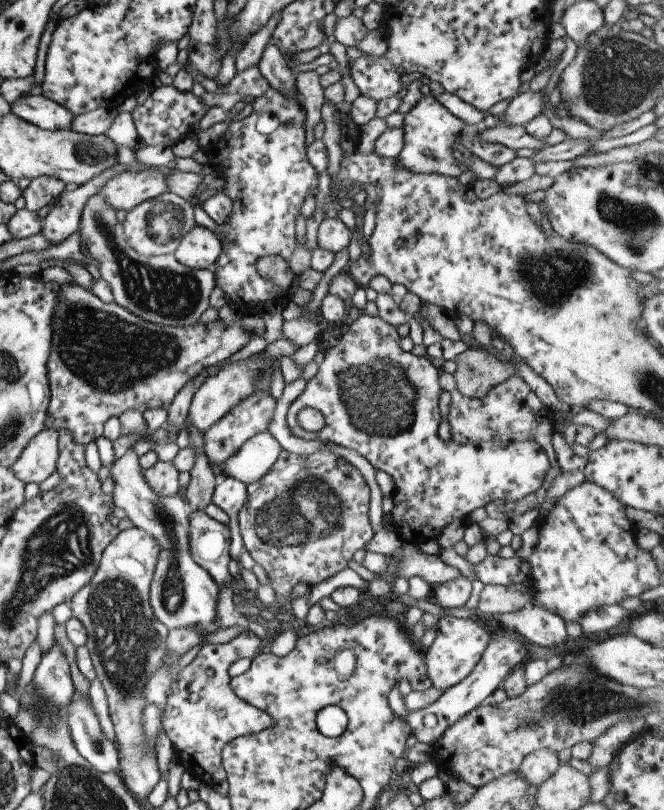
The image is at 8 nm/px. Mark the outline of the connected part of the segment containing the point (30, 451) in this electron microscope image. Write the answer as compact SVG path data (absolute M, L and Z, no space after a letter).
M46 428L40 432L11 467L14 475L24 483L42 484L57 470L58 442L58 431Z

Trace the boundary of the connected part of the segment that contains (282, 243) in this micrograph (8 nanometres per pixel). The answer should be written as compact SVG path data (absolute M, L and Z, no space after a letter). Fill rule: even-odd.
M269 88L269 90L262 94L260 97L255 97L253 106L248 109L246 112L242 112L243 115L236 118L235 122L230 123L228 126L228 130L220 136L218 142L214 142L213 144L208 144L204 149L204 153L208 157L208 163L206 165L206 169L210 171L215 171L217 175L221 176L224 179L224 187L222 192L230 198L231 204L233 208L231 209L231 214L227 217L226 222L222 224L218 224L218 238L221 241L222 253L218 256L216 260L216 270L214 270L215 284L225 295L227 302L237 307L237 305L244 303L248 304L248 306L260 306L263 310L266 302L270 302L270 300L274 301L274 303L278 302L280 298L283 296L283 291L274 283L272 280L263 278L256 269L256 262L260 260L260 258L266 256L278 256L281 257L284 261L289 261L292 256L294 250L297 245L297 237L296 237L296 218L301 214L300 210L304 201L306 200L306 196L308 194L317 195L318 194L318 172L312 167L309 159L307 158L307 146L306 146L306 117L307 113L305 112L305 108L303 103L299 103L293 99L293 96L290 95L287 97L284 93L276 91L274 88Z

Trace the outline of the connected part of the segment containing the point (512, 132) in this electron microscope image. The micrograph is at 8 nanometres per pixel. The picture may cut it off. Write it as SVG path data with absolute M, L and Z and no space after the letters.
M499 123L495 128L485 129L480 127L481 138L490 143L499 143L511 150L518 151L528 148L538 152L545 144L545 138L531 138L526 132L524 126L506 125Z

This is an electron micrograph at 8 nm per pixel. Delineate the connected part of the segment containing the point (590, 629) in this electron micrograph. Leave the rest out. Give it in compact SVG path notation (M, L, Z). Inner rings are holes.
M614 605L587 613L585 618L582 618L579 623L585 631L586 637L596 637L601 631L608 633L610 628L614 630L614 627L620 626L622 622L627 622L628 617L632 613L634 612L622 608L620 605Z

